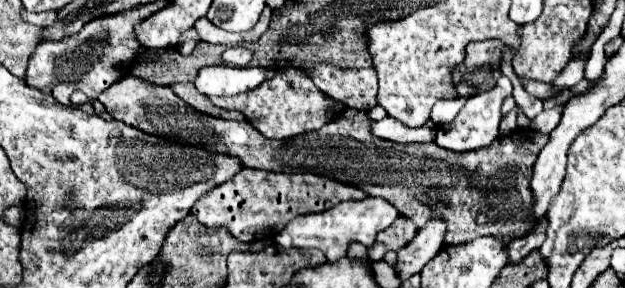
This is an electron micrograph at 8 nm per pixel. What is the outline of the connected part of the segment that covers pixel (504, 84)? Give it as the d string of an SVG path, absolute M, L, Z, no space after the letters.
M501 75L493 90L471 96L451 124L439 126L439 130L436 132L435 144L445 148L445 150L453 150L453 152L469 152L469 150L479 150L479 148L489 146L499 136L501 104L503 104L505 96L512 94L512 90L513 86L509 79Z

